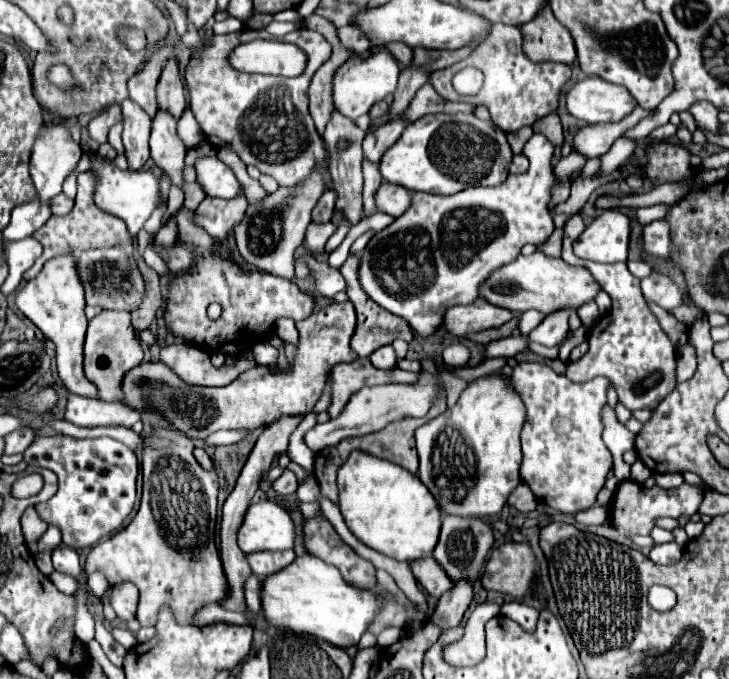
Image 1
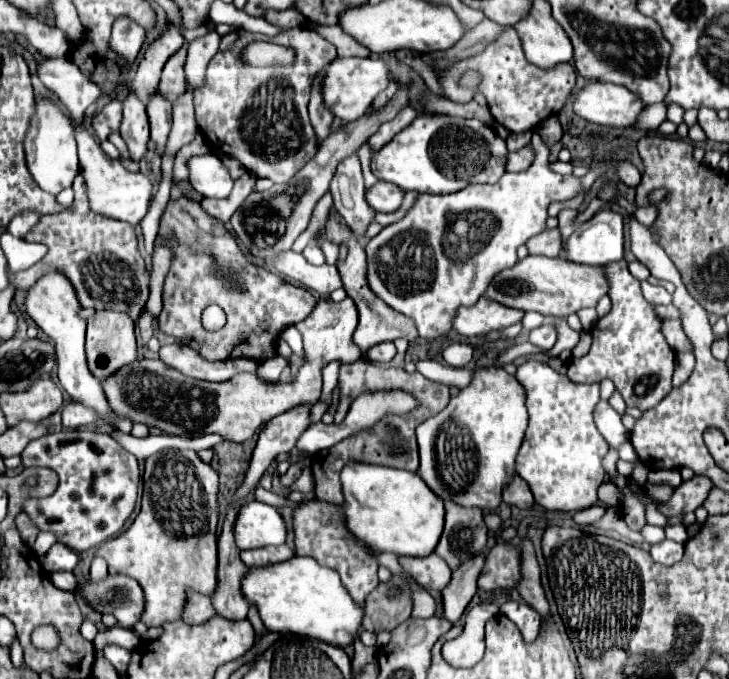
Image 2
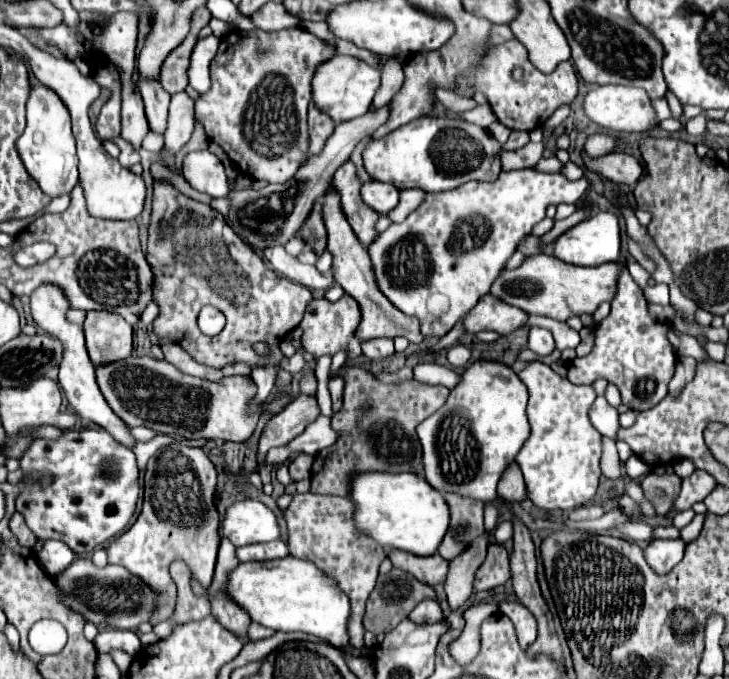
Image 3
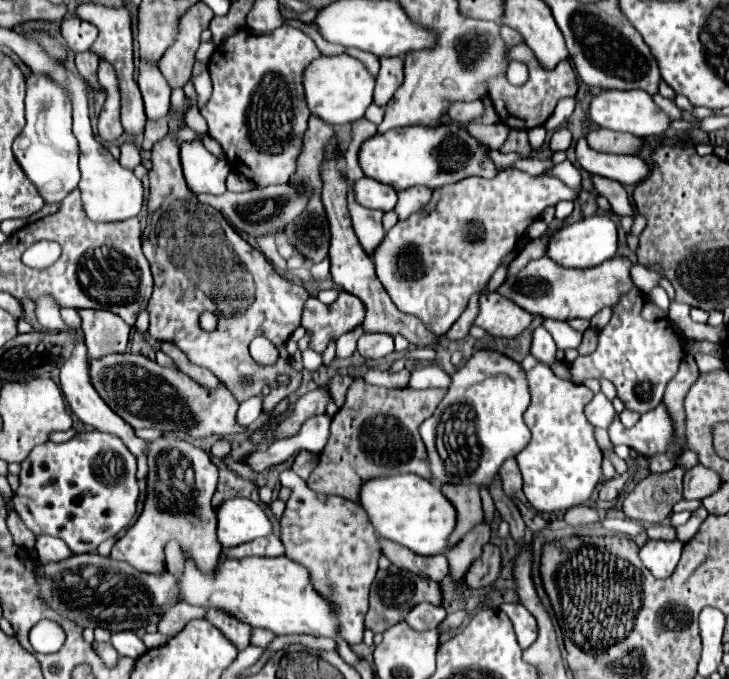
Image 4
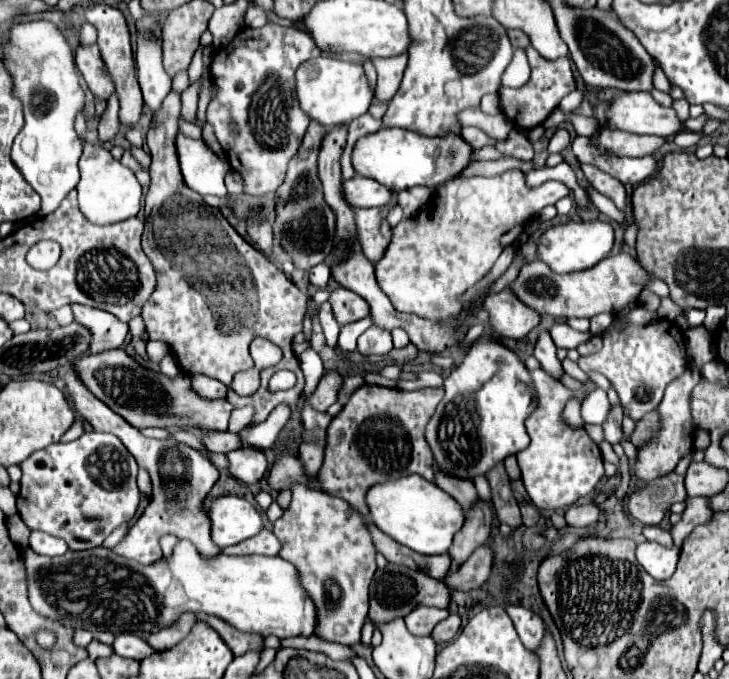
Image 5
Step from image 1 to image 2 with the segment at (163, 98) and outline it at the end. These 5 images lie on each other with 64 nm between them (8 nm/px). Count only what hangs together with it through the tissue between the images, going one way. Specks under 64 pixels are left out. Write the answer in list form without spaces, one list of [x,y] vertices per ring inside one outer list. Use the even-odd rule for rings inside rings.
[[[182,46],[176,54],[172,54],[170,60],[166,62],[164,70],[162,70],[162,78],[160,78],[160,84],[158,84],[158,92],[168,102],[172,102],[172,104],[188,88],[186,78],[184,78],[184,62],[186,62],[186,46]]]

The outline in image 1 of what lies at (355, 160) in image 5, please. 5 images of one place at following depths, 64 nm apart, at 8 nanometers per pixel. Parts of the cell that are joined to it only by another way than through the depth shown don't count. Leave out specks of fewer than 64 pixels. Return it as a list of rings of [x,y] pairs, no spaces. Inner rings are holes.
[[[428,114],[406,126],[400,140],[382,156],[380,172],[386,182],[400,184],[408,190],[430,192],[430,194],[456,194],[468,186],[498,186],[508,176],[512,164],[512,150],[506,134],[490,120],[480,120],[474,114]]]

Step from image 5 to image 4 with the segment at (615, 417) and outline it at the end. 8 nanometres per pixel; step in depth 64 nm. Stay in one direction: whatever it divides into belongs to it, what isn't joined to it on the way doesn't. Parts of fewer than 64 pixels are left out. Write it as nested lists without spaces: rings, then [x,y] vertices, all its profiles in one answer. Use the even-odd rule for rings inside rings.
[[[666,404],[656,406],[654,410],[640,416],[634,428],[624,428],[616,416],[610,430],[610,440],[614,446],[626,444],[638,454],[650,458],[656,452],[662,454],[670,448],[670,442],[676,440],[676,424],[666,408]]]

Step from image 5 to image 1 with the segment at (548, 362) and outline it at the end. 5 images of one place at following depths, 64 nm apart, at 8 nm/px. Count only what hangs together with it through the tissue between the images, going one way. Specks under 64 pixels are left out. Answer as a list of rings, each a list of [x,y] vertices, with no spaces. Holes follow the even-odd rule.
[[[562,308],[560,312],[548,314],[532,332],[530,340],[544,344],[544,346],[558,346],[562,340],[566,340],[570,328],[568,328],[568,318],[570,318],[570,308]]]

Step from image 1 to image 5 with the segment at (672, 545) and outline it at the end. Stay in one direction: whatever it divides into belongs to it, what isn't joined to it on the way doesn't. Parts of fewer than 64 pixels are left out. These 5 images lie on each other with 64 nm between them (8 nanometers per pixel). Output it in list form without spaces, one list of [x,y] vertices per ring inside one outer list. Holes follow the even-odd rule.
[[[644,542],[636,548],[636,558],[640,566],[656,580],[668,580],[678,564],[680,548],[672,546],[666,548],[658,542]]]

